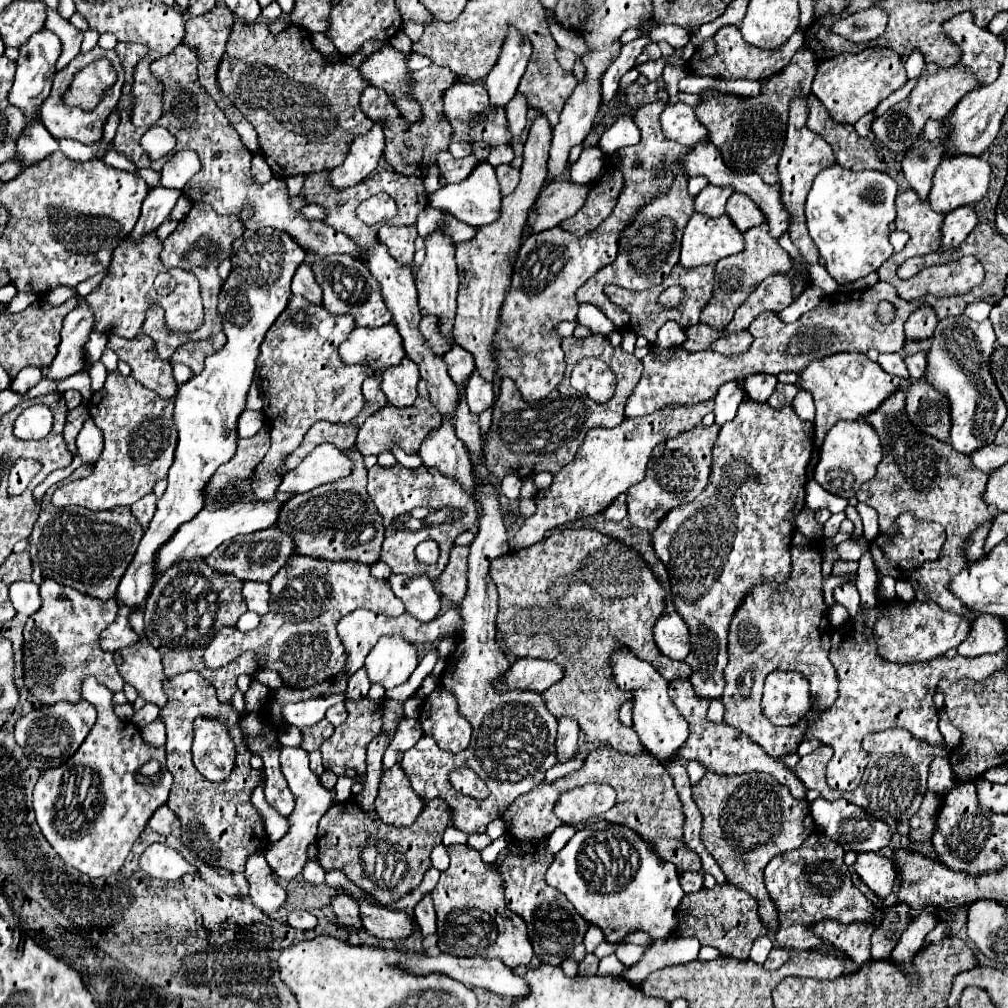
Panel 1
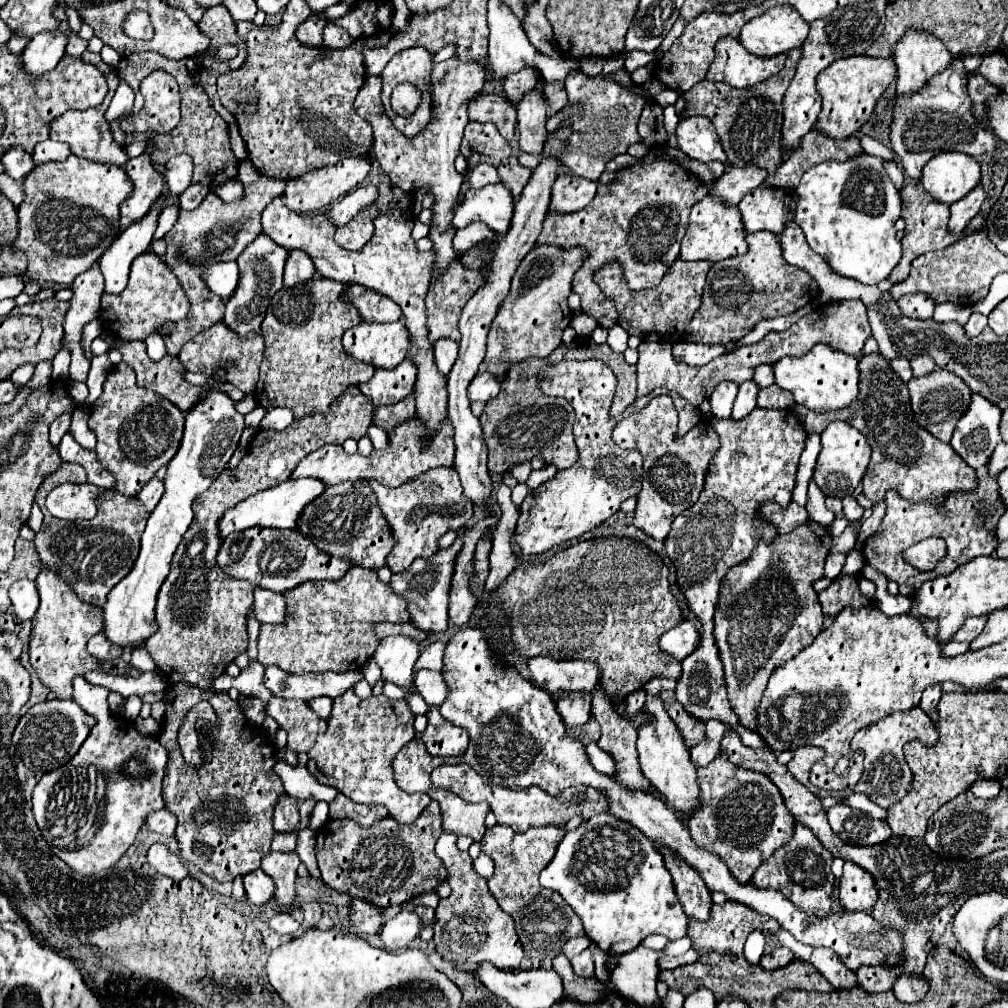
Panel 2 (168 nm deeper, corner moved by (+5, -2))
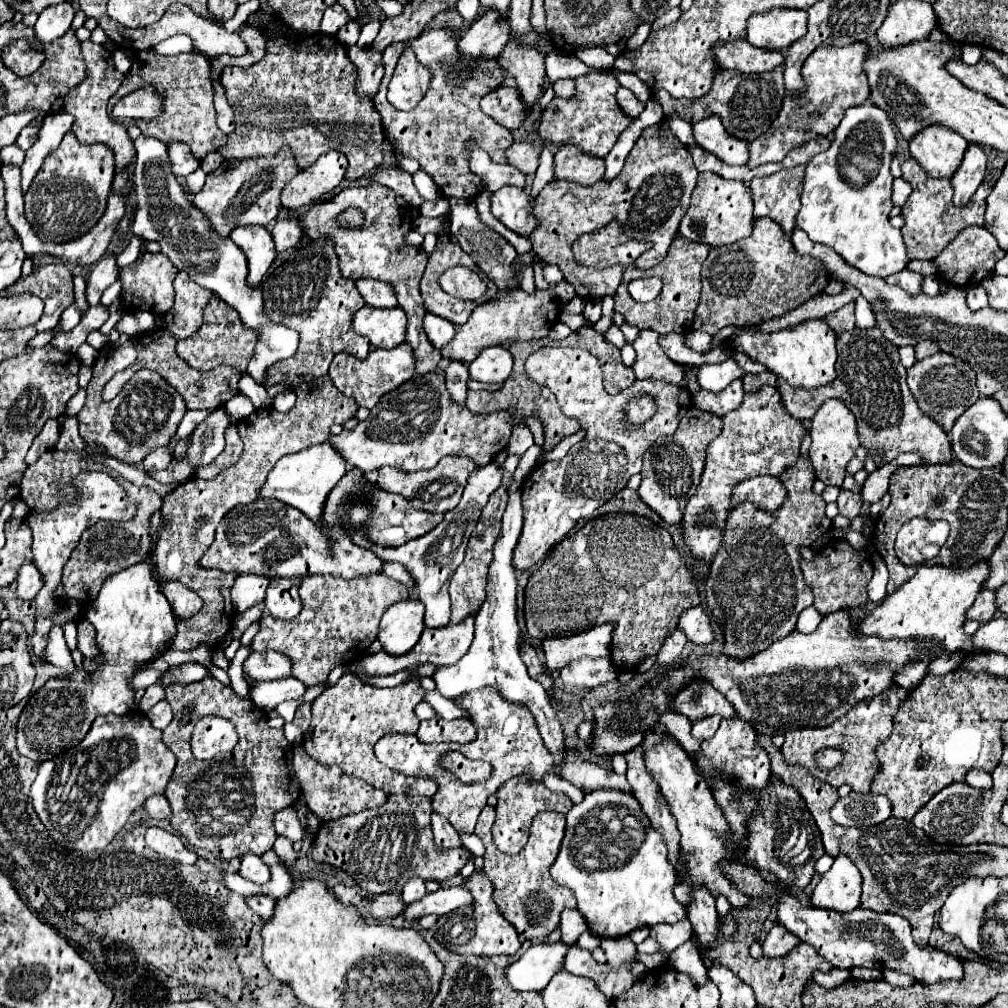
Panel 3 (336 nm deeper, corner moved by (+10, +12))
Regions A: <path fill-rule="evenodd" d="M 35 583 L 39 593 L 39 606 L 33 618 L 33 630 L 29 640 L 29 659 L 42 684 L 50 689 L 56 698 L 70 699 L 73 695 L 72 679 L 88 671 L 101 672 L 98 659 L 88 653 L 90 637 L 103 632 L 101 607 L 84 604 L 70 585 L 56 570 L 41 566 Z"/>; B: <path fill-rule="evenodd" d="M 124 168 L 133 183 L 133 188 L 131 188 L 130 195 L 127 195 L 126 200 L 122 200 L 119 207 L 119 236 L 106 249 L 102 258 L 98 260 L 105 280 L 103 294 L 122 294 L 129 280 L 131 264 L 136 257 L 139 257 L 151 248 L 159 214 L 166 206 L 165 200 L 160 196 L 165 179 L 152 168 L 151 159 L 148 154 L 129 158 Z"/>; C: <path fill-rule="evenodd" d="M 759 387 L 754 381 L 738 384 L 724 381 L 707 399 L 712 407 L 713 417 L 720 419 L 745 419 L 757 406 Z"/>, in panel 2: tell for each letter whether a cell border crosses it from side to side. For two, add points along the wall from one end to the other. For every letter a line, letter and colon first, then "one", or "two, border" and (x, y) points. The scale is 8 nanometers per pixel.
A: one
B: two, border (161, 197), (150, 206), (143, 217), (130, 224), (119, 234)
C: two, border (739, 384), (733, 401), (729, 418)

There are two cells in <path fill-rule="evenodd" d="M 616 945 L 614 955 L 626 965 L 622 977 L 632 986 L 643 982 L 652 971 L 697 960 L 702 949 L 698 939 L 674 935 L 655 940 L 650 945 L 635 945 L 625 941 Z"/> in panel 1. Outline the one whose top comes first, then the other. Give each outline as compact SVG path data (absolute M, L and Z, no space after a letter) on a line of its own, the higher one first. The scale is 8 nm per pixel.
M672 935L655 940L635 965L626 967L622 977L632 986L636 986L652 971L697 960L700 949L701 942L691 937L681 938Z
M622 941L617 943L617 949L614 952L614 955L617 956L617 959L626 965L626 967L632 967L637 963L642 955L646 953L647 950L651 948L650 945L635 945L633 943L626 943Z

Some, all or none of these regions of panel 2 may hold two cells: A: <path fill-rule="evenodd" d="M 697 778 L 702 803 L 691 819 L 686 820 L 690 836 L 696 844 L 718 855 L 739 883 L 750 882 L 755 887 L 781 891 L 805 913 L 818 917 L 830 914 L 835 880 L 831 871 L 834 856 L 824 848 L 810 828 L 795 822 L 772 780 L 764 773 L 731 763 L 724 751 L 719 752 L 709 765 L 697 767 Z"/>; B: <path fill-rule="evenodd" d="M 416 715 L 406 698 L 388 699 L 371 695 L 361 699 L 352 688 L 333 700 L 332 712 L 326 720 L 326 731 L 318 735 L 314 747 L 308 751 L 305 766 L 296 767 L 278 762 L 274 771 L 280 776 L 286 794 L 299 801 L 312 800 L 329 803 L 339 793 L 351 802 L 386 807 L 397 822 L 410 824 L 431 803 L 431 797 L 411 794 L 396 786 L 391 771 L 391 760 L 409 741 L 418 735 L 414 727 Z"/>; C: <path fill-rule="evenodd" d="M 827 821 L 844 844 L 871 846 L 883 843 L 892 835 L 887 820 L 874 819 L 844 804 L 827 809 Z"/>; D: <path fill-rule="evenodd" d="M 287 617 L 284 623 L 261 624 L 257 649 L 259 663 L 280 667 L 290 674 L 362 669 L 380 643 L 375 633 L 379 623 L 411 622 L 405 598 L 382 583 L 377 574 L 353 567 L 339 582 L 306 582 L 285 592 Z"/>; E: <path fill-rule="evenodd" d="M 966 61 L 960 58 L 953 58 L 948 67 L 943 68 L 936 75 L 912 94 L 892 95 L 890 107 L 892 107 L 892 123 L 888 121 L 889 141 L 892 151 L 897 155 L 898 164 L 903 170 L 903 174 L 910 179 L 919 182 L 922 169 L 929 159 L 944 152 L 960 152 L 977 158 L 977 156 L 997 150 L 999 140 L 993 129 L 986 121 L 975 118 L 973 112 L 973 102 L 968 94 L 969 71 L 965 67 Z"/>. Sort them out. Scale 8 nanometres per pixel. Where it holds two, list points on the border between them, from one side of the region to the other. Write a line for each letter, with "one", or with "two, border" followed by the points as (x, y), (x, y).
A: two, border (794, 821), (790, 837), (753, 871), (749, 881)
B: two, border (305, 766), (319, 782), (333, 786), (339, 792)
C: one
D: one
E: one

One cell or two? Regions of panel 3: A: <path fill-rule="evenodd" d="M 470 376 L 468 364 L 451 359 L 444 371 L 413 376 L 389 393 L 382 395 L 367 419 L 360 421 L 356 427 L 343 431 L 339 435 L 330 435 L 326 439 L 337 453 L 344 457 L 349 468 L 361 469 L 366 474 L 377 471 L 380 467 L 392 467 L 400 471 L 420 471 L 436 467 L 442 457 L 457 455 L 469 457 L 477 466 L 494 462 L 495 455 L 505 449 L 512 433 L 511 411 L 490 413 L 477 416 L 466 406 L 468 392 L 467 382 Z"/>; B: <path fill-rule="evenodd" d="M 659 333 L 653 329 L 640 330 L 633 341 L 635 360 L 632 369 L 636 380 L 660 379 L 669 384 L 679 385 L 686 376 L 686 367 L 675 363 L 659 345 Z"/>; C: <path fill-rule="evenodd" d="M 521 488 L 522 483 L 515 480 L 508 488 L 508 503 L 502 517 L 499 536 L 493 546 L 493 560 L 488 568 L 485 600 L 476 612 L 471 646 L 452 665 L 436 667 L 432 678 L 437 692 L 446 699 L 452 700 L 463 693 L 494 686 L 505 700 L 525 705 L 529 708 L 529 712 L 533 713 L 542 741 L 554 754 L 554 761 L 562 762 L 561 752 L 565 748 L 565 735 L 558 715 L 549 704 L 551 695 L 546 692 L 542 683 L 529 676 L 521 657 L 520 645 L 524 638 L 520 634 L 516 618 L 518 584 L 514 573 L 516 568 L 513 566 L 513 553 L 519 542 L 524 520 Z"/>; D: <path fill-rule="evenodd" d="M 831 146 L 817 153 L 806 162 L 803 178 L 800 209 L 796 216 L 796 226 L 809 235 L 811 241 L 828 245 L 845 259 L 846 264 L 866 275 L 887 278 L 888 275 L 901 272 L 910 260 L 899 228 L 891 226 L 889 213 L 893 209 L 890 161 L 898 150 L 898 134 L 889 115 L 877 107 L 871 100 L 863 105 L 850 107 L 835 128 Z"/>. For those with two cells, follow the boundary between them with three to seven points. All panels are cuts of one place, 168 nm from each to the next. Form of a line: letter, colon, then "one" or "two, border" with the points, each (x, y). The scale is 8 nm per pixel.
A: two, border (444, 371), (444, 383), (448, 395), (457, 404), (465, 406)
B: one
C: one
D: one

